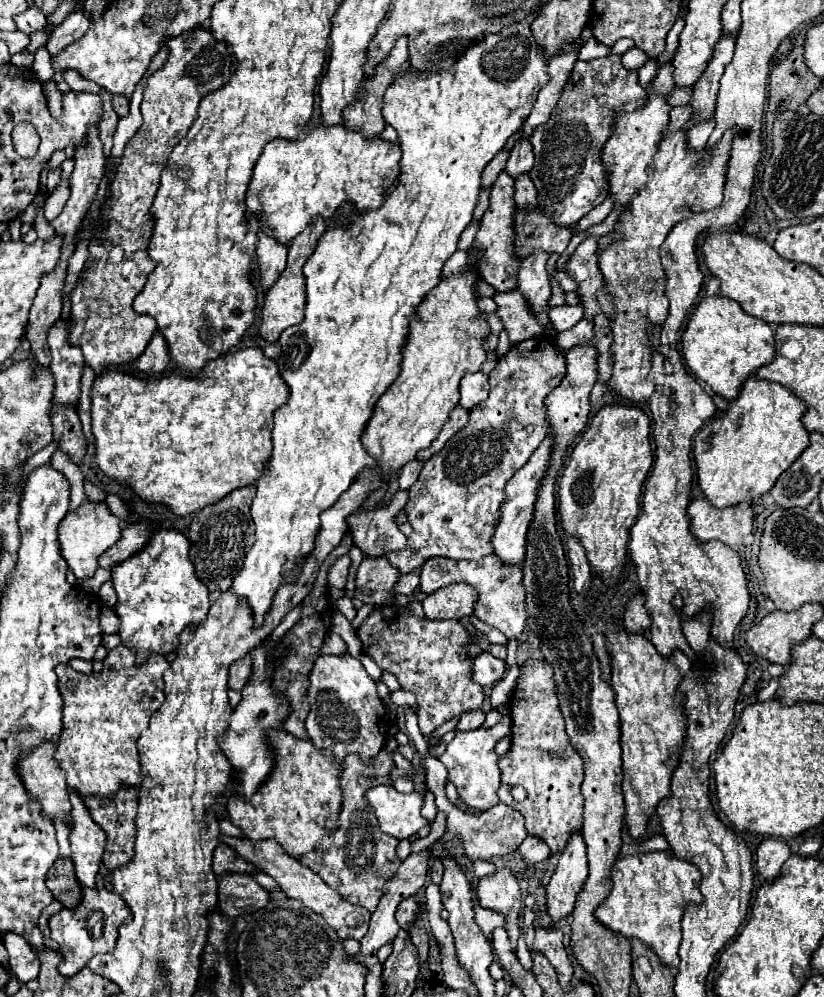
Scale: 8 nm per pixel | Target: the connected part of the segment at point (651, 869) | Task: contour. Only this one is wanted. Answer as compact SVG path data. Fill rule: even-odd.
M666 850L666 852L650 852L650 854L632 854L632 856L626 856L626 858L620 858L620 860L616 860L616 862L614 862L614 866L612 866L612 872L610 872L610 880L612 880L612 890L610 890L608 898L606 898L606 900L604 900L604 902L602 902L602 904L600 904L598 908L596 908L596 918L598 918L598 920L600 920L600 922L602 922L604 926L606 926L606 928L610 928L610 930L612 930L614 934L620 934L620 936L624 936L624 938L628 938L628 940L632 940L632 938L638 938L638 940L642 940L642 942L644 942L644 944L646 944L646 946L648 946L648 948L650 948L650 950L652 950L652 952L654 952L654 954L656 954L656 956L660 958L660 962L662 962L664 966L670 966L670 968L678 968L678 962L680 962L680 958L678 958L678 946L680 946L680 936L682 936L682 934L680 934L680 932L682 932L682 928L680 928L680 922L682 922L684 910L686 910L686 906L688 906L688 904L696 904L696 906L700 906L700 904L704 902L704 896L702 896L702 894L700 894L700 890L698 890L698 884L700 884L700 870L696 870L696 866L692 866L692 864L686 864L686 860L676 860L676 858L674 858L674 856L670 854L670 850ZM614 866L616 866L616 868L624 868L624 870L626 870L626 872L624 872L624 876L614 876ZM626 880L628 880L630 884L634 884L636 880L642 880L642 900L640 900L640 902L626 902Z

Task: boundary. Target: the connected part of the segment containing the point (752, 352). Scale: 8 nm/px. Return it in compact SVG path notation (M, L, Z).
M722 296L704 298L694 310L682 336L682 350L690 372L728 402L738 396L738 390L752 372L766 366L776 356L770 324L746 314L740 304Z

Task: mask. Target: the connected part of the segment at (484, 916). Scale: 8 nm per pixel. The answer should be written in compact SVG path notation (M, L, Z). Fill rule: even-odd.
M480 904L474 906L474 918L476 918L476 924L480 926L480 930L486 934L486 938L490 938L492 930L502 926L504 924L504 918L500 916L500 922L496 922L496 916L492 912L488 912L486 908L482 908Z

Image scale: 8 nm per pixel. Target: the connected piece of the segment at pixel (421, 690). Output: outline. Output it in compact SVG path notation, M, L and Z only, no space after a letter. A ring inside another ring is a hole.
M390 602L376 606L364 620L356 636L362 642L362 652L390 672L400 682L402 690L414 692L418 698L418 726L428 738L446 720L476 710L484 702L484 688L472 680L472 658L466 646L472 642L468 630L458 620L428 620L412 614L410 606Z

